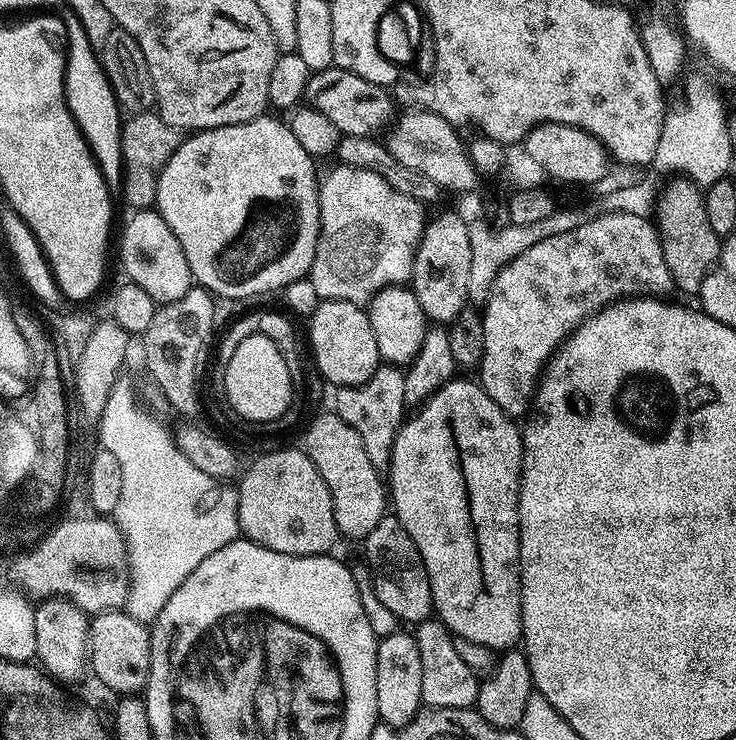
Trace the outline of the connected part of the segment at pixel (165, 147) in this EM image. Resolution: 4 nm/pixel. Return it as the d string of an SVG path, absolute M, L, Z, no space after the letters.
M155 111L129 115L122 124L121 158L123 160L122 195L132 210L148 210L155 205L160 172L170 162L182 139L181 129L170 126Z

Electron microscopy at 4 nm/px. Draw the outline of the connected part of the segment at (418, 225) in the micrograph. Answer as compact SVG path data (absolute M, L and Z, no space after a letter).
M345 162L339 166L341 168L334 169L325 180L323 177L322 183L320 184L320 237L316 243L316 257L312 263L310 279L314 282L314 290L318 290L318 294L323 299L348 300L351 304L363 305L365 302L371 301L372 297L382 289L393 286L404 286L411 281L412 268L416 262L417 245L419 245L420 239L424 236L426 219L424 220L423 206L414 197L407 196L404 192L399 192L392 185L395 183L383 171L370 167L347 164Z

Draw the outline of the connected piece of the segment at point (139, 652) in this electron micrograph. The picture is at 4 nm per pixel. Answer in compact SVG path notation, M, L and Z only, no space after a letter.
M109 610L91 617L88 625L90 672L93 672L115 694L140 694L147 689L150 678L152 638L143 620L136 620L129 612Z

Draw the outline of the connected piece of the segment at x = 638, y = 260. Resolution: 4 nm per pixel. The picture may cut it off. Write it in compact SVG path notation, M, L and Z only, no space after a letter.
M627 210L606 213L577 229L543 239L505 265L483 305L485 352L478 367L480 387L502 411L520 418L545 364L581 320L621 294L656 294L659 288L672 287L660 234L647 216Z

